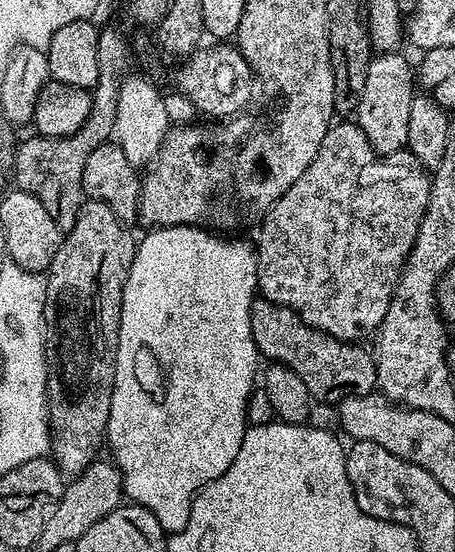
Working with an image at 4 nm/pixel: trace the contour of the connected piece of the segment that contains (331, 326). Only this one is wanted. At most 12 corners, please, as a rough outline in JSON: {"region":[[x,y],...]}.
{"region":[[332,124],[262,214],[258,292],[376,332],[431,198]]}

